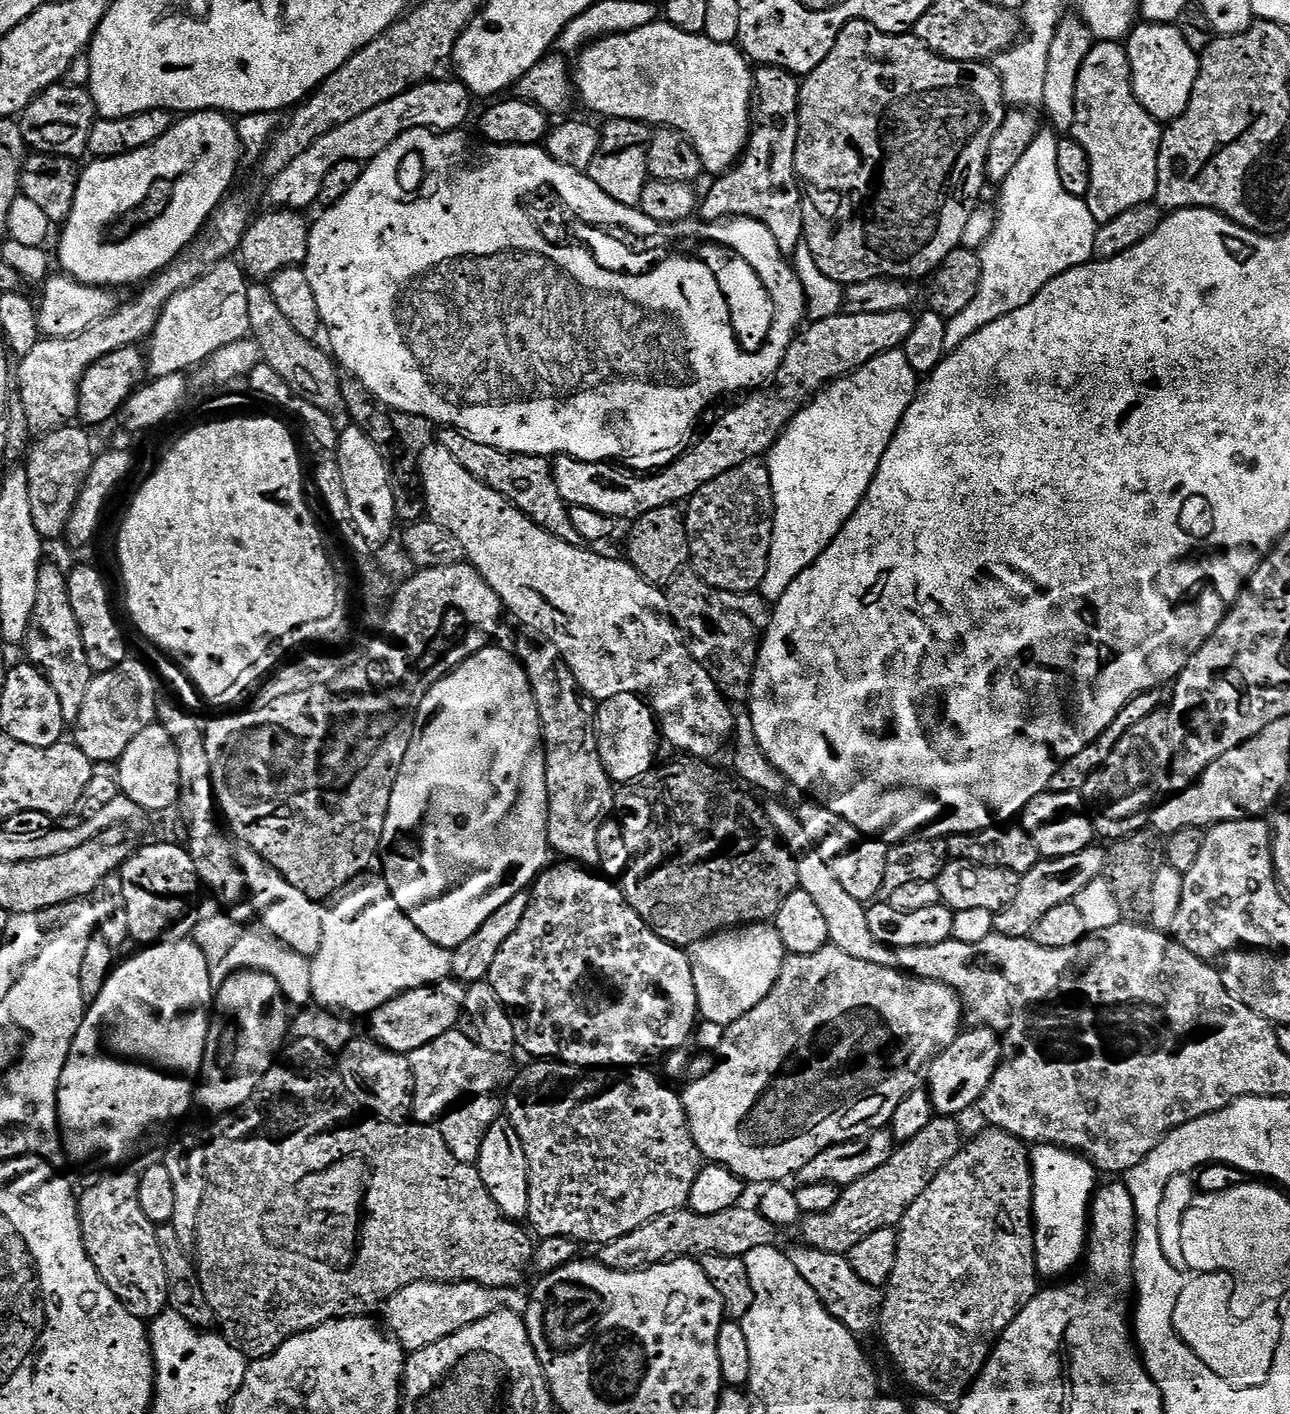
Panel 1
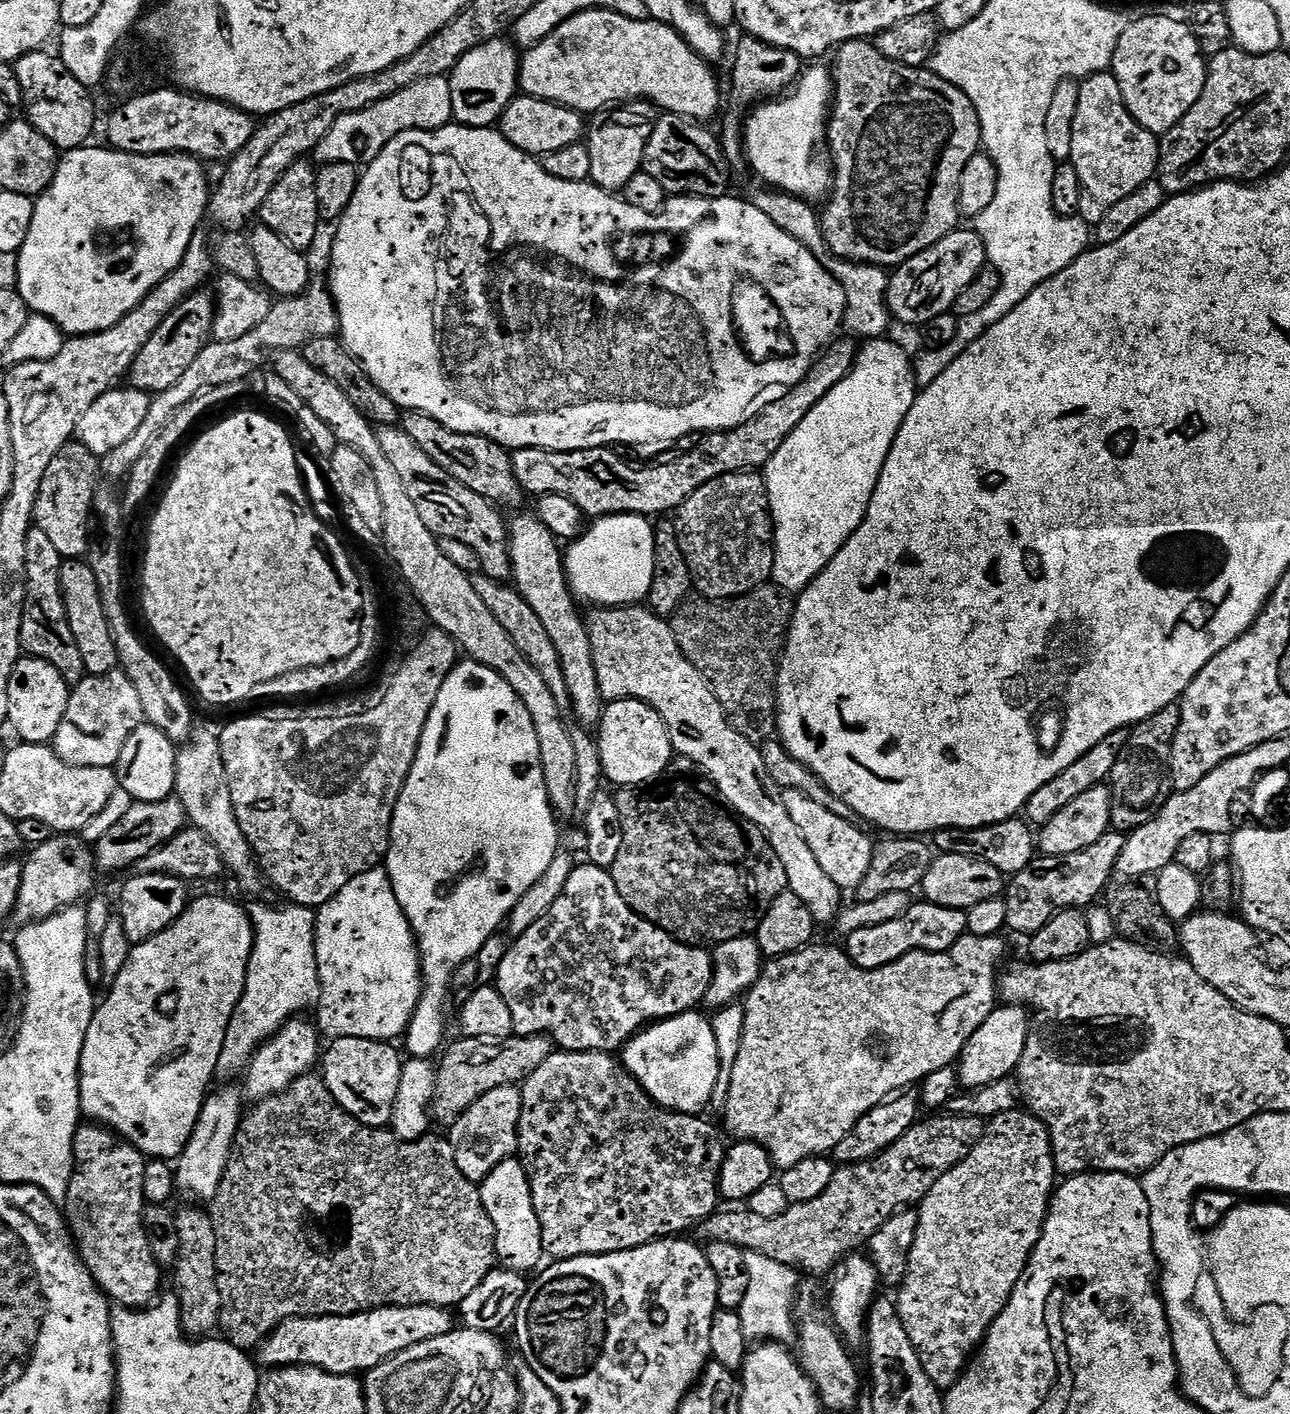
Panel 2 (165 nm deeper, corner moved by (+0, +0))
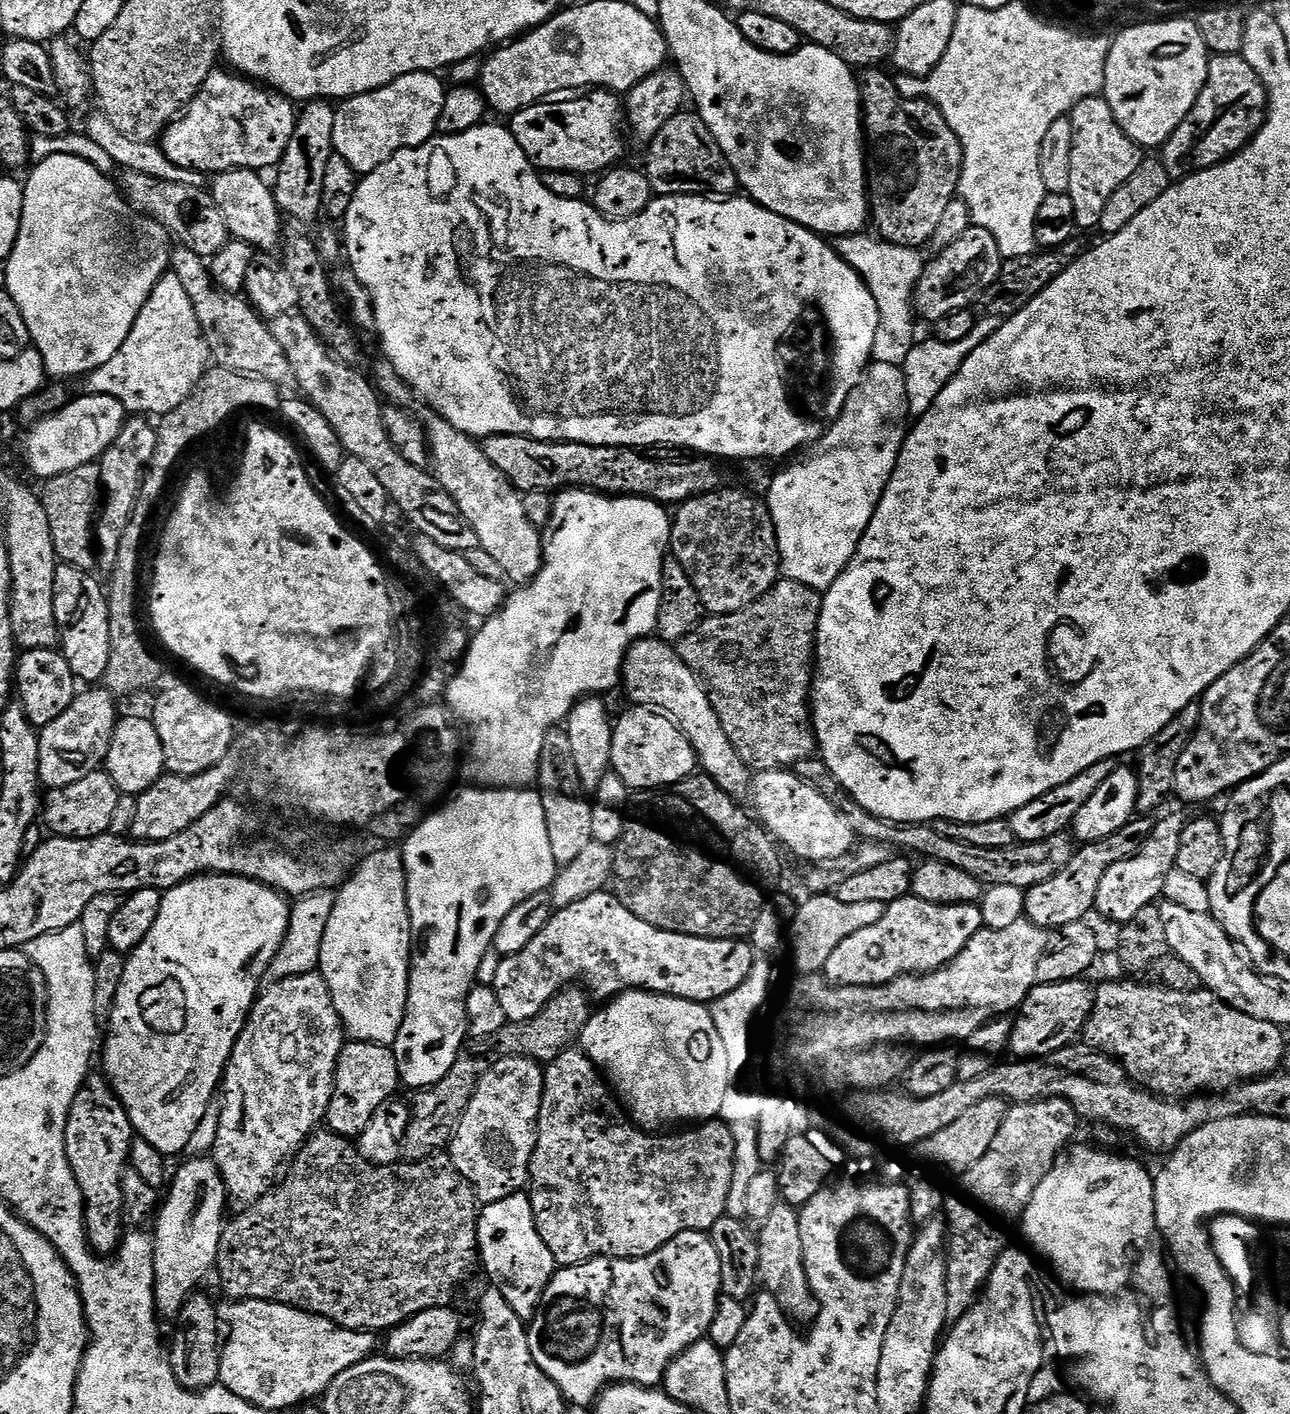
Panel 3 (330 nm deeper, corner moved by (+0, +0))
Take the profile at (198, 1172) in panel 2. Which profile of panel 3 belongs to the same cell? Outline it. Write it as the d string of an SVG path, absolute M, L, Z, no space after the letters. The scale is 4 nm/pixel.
M207 1155L192 1156L177 1172L175 1169L166 1199L154 1220L156 1232L152 1241L156 1311L161 1317L176 1317L188 1297L197 1291L200 1279L213 1271L220 1235L226 1223L224 1207L227 1204L230 1204L228 1188L220 1177L215 1160Z

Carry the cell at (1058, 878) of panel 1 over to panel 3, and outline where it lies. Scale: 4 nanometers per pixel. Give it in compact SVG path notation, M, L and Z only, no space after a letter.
M1140 814L1129 824L1122 826L1118 834L1110 834L1110 838L1083 845L1070 858L1070 862L1066 862L1066 866L1058 870L1058 874L1046 878L1046 882L1038 882L1036 886L1025 891L1025 917L1045 930L1061 928L1066 926L1066 922L1084 920L1087 912L1091 913L1096 907L1098 885L1102 882L1106 870L1110 870L1114 862L1122 862L1126 858L1135 856L1136 851L1150 838L1153 825L1153 821L1147 815Z

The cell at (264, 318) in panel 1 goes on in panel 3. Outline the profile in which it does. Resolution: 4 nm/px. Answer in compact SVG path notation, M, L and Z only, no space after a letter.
M130 170L121 171L117 175L116 184L122 189L133 211L159 221L181 247L193 250L205 260L216 256L231 239L225 218L218 210L211 191L206 188L198 189L194 186L162 181Z

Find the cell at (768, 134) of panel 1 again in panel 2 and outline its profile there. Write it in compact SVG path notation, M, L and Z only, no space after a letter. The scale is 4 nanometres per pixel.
M744 34L741 37L736 44L736 57L732 60L732 104L736 108L723 113L724 129L719 129L718 132L724 157L728 159L728 166L733 170L739 170L746 164L744 152L746 113L753 106L759 106L785 95L802 75L802 67L800 68L802 57L798 54L762 42L754 36Z

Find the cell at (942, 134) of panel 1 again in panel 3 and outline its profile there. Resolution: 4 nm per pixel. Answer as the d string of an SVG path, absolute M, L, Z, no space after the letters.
M884 70L865 71L859 81L860 103L864 110L864 139L870 145L870 220L873 225L876 223L875 231L879 239L907 248L920 248L931 241L946 206L957 199L964 151L958 142L958 134L950 130L936 105L926 99L906 98L896 89L896 80L880 71Z

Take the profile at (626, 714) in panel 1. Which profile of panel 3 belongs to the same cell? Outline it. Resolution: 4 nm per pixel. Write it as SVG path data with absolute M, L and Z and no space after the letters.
M628 706L612 725L612 766L629 789L659 790L687 780L698 768L698 757L686 734L670 717L654 708Z

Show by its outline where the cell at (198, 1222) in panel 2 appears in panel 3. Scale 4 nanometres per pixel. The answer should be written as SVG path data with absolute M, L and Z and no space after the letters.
M197 1290L188 1297L182 1310L174 1317L176 1333L170 1340L170 1351L166 1359L174 1370L174 1378L183 1388L199 1390L217 1383L220 1378L220 1350L222 1347L222 1321L218 1311L217 1301L203 1296L203 1291Z

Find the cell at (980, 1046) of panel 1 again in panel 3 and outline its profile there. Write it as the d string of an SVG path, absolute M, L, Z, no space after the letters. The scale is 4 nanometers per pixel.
M1087 979L1067 980L1066 982L1054 982L1053 984L1037 984L1030 990L1030 994L1021 1002L1018 1011L1012 1020L1012 1033L1008 1039L1008 1048L1011 1055L1016 1058L1039 1058L1049 1056L1067 1048L1083 1033L1084 1024L1092 1013L1092 1007L1096 1001L1093 985L1087 984Z

